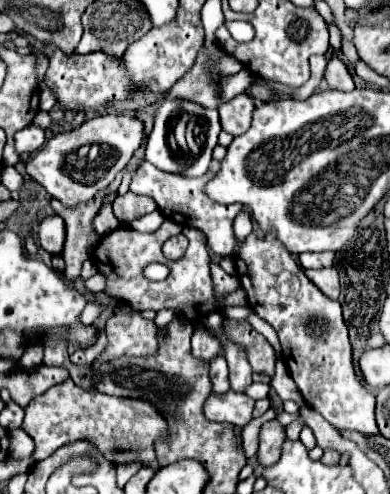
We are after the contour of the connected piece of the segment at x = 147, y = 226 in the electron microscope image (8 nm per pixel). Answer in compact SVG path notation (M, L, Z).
M156 210L156 212L152 212L152 214L148 214L148 216L142 216L142 218L138 218L136 222L130 222L130 224L126 224L126 226L134 228L134 230L138 230L138 232L148 232L148 234L152 234L154 230L158 230L160 224L162 224L162 214Z

